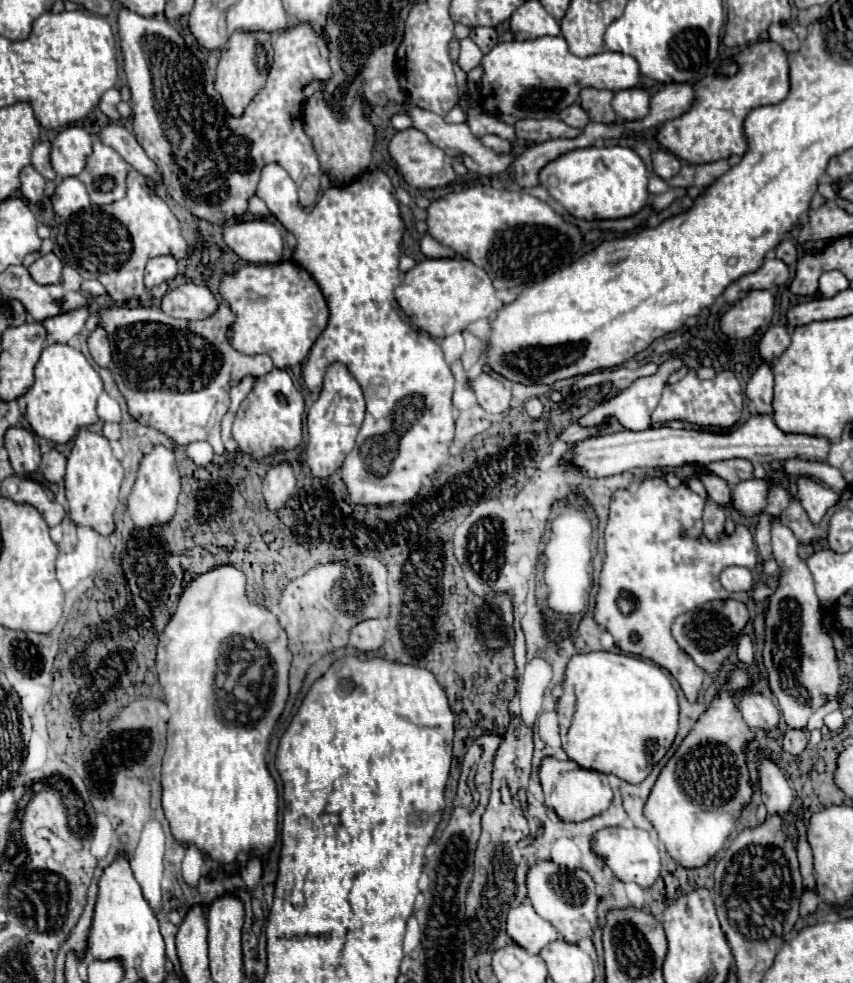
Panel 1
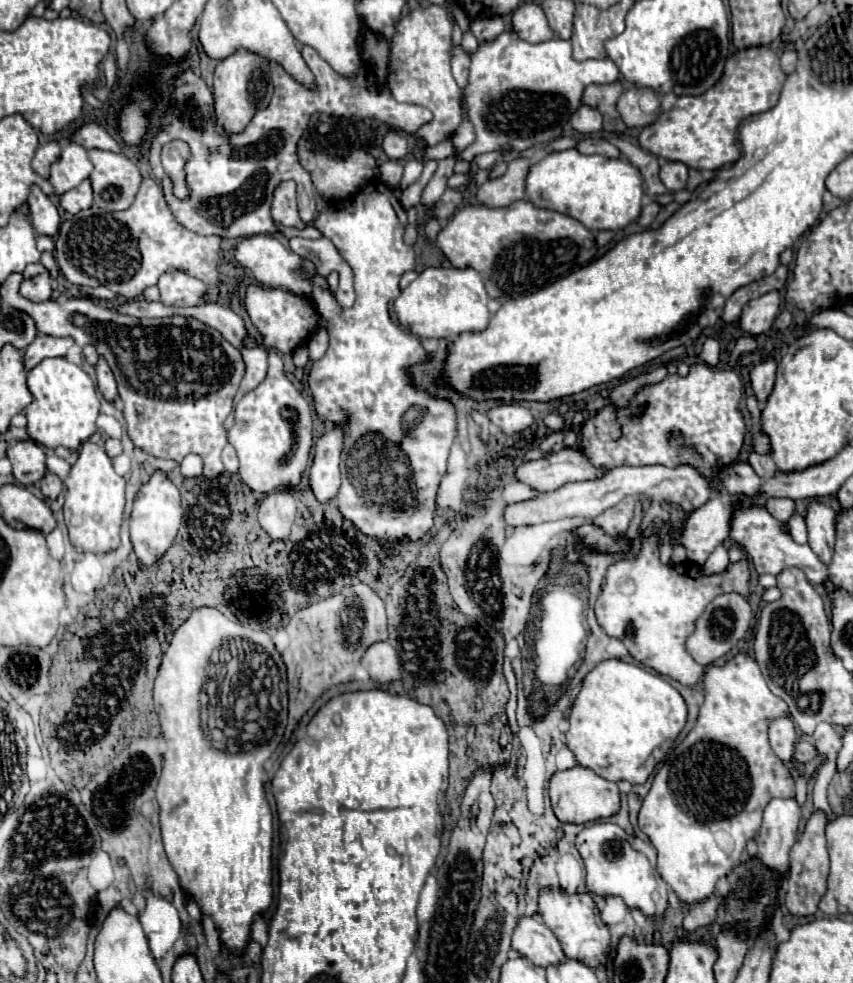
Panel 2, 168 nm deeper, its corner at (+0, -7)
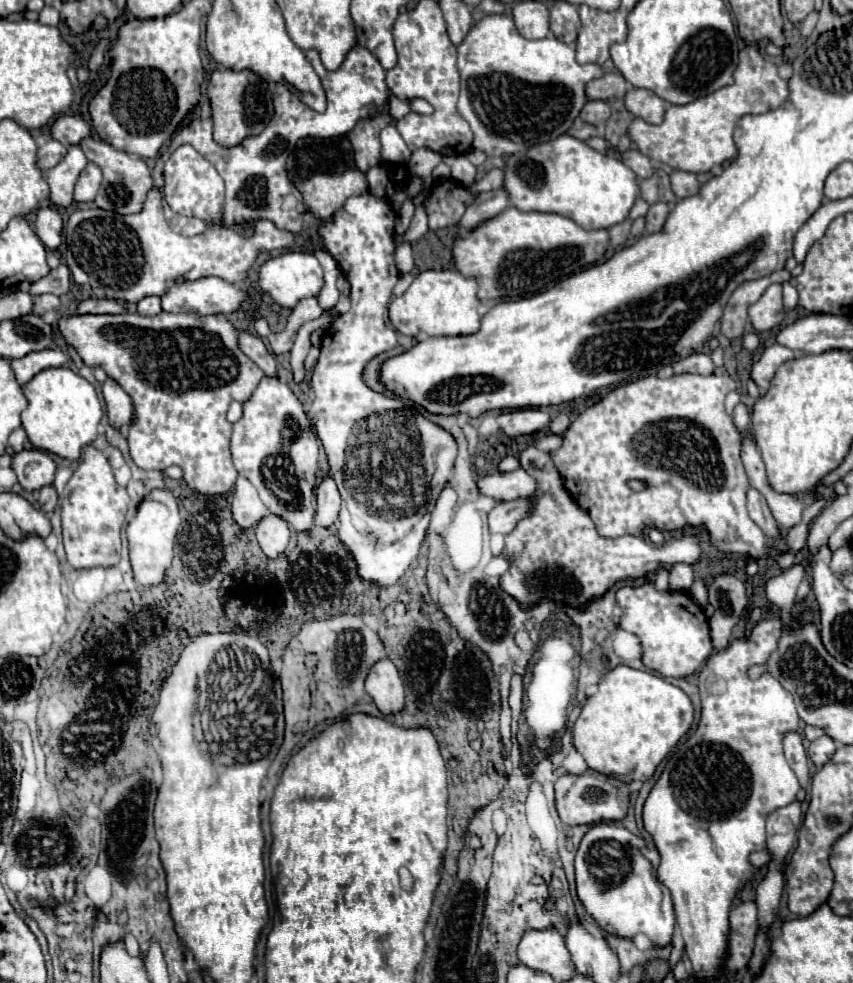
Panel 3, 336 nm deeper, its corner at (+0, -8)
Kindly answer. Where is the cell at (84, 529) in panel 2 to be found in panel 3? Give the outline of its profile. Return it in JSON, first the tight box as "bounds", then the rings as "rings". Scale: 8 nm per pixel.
{"bounds":[60,445,128,567],"rings":[[[88,445],[82,461],[60,495],[66,557],[72,567],[112,567],[120,561],[120,531],[126,517],[128,493],[114,481],[112,467],[102,451]]]}

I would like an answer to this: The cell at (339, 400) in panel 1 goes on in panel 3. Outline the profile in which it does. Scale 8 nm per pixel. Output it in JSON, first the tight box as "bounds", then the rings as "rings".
{"bounds":[316,473,340,527],"rings":[[[326,473],[316,489],[316,499],[318,499],[318,507],[316,507],[316,523],[322,527],[330,527],[336,523],[338,519],[338,511],[340,511],[340,493],[336,489],[336,483],[332,481],[332,475]]]}

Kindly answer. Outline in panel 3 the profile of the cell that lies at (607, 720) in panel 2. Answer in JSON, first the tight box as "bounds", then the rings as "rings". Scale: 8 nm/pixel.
{"bounds":[572,665,692,781],"rings":[[[618,665],[600,679],[596,695],[586,699],[572,727],[572,741],[590,769],[622,781],[648,781],[666,753],[688,733],[692,719],[692,703],[680,687],[654,673]]]}

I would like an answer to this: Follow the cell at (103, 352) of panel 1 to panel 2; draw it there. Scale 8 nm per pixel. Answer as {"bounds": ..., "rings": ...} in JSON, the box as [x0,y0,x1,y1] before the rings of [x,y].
{"bounds":[96,358,118,402],"rings":[[[104,358],[98,360],[96,364],[96,374],[98,374],[98,388],[100,392],[104,394],[104,398],[108,402],[114,402],[116,396],[118,396],[118,390],[116,390],[116,380],[114,380],[114,374],[110,370],[110,366],[106,364]]]}

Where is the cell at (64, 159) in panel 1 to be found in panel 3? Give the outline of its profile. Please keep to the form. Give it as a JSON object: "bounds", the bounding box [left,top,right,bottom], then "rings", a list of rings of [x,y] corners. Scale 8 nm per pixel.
{"bounds":[42,145,88,207],"rings":[[[72,145],[66,153],[66,157],[52,169],[46,169],[42,175],[46,183],[50,185],[50,201],[60,207],[68,207],[72,203],[74,185],[84,169],[88,165],[86,155],[78,145]]]}

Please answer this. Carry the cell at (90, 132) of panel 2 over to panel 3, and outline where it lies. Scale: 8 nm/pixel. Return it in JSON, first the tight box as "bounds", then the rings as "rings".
{"bounds":[50,115,90,145],"rings":[[[62,115],[52,123],[50,133],[56,141],[64,145],[78,145],[82,139],[90,137],[90,125],[82,117]]]}

